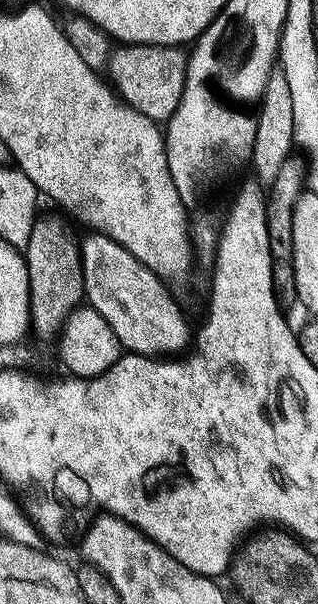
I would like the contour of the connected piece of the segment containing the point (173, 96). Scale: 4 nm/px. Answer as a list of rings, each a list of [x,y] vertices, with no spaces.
[[[128,45],[112,48],[106,76],[124,103],[150,121],[165,123],[177,111],[185,87],[187,53],[178,45]]]

